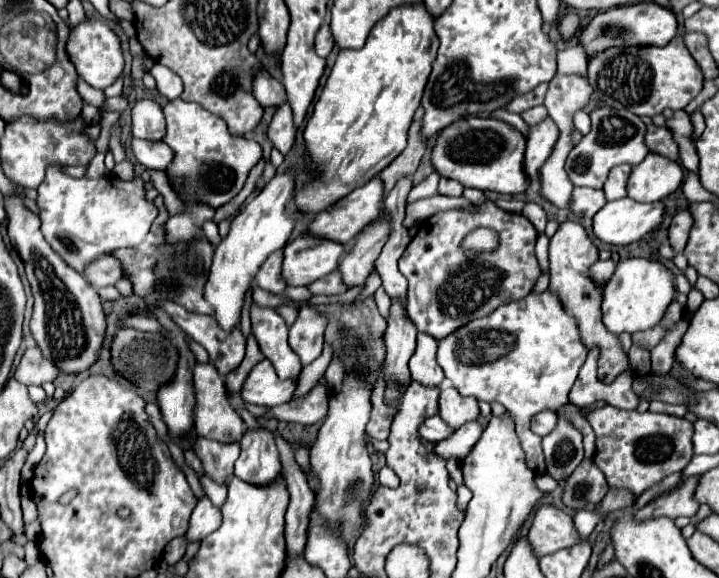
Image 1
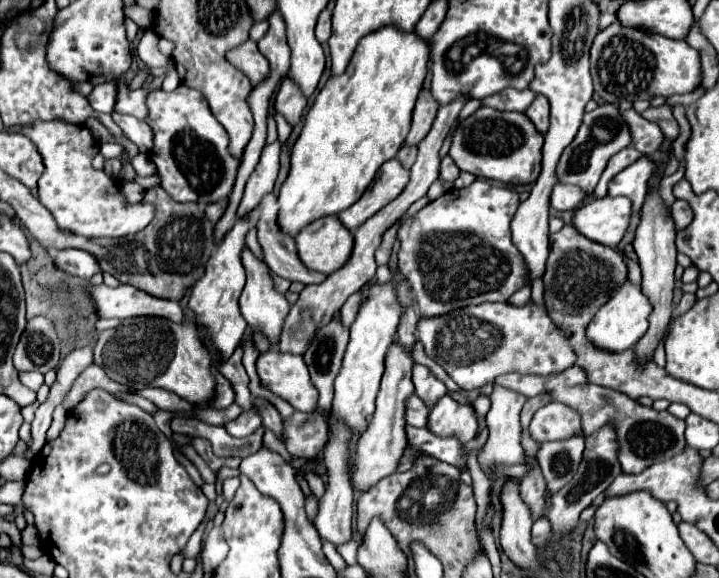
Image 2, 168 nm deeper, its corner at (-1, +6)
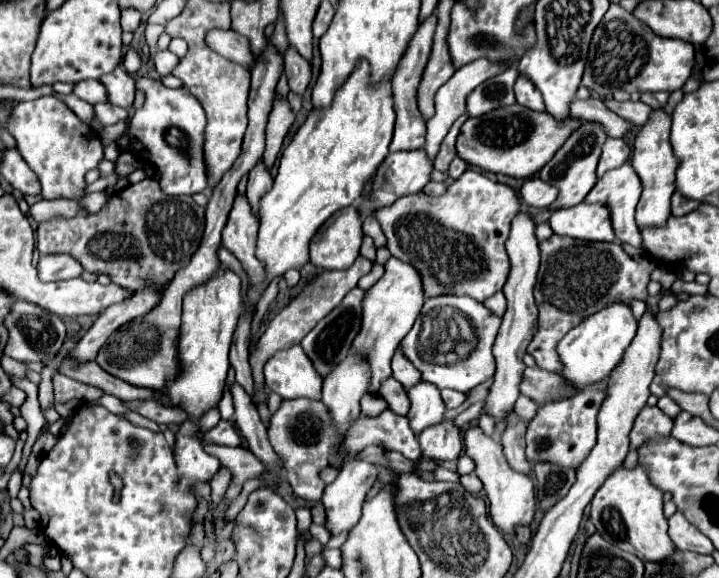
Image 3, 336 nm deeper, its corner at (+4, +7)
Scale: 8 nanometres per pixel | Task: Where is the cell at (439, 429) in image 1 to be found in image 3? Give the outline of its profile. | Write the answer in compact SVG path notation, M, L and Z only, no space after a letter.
M392 376L382 382L382 386L380 386L378 392L380 392L380 396L388 402L388 406L390 406L392 412L402 414L402 416L408 414L408 408L410 408L408 396L406 396L404 388L400 386L400 382L396 382Z

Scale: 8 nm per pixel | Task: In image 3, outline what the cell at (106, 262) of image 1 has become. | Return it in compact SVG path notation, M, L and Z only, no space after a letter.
M54 254L54 256L40 256L38 260L38 278L42 282L54 280L68 280L78 278L82 274L80 262L76 262L68 254Z

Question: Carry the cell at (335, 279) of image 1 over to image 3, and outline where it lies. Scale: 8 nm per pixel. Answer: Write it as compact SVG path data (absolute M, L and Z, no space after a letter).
M260 160L252 170L250 170L250 180L248 180L248 190L246 190L246 196L252 204L252 210L254 214L258 214L258 202L260 198L272 188L272 174L270 174L270 168L264 166L264 160Z

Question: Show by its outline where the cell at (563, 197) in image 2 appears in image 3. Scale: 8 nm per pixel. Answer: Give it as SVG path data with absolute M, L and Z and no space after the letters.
M528 178L524 182L524 186L520 188L520 198L526 206L532 208L544 208L550 206L554 202L554 198L558 196L558 190L554 186L544 184L540 178Z

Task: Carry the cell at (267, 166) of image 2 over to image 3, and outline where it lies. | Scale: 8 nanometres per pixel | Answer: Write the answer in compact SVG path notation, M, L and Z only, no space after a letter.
M274 98L274 106L272 106L272 112L270 112L270 120L268 120L268 128L266 128L266 150L264 150L264 162L266 166L272 166L280 148L282 148L282 142L284 142L284 136L288 134L292 122L294 122L294 112L290 108L290 102L288 98Z

